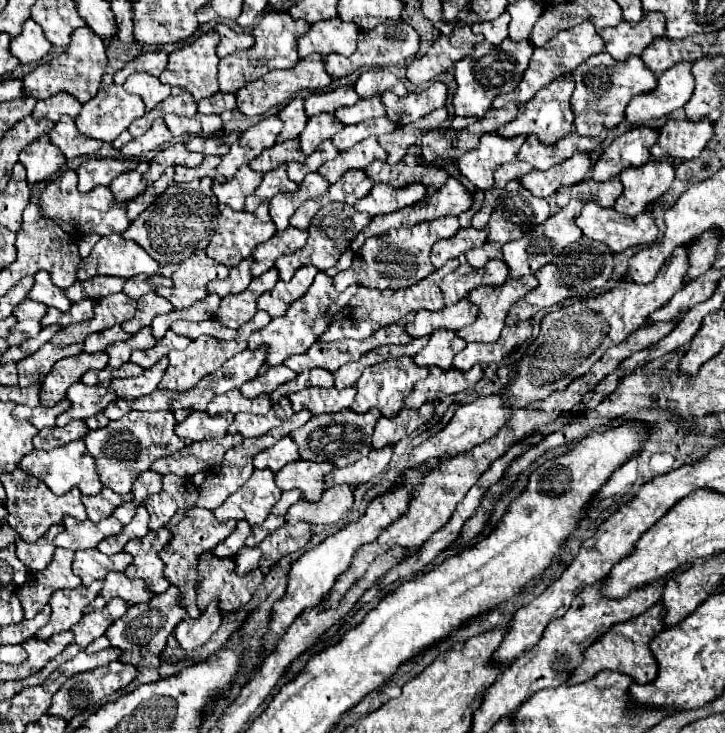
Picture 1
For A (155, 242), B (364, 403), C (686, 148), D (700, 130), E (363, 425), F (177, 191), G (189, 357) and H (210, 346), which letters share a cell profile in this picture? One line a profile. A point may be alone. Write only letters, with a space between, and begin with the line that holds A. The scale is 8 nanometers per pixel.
A F
B
C D
E
G H

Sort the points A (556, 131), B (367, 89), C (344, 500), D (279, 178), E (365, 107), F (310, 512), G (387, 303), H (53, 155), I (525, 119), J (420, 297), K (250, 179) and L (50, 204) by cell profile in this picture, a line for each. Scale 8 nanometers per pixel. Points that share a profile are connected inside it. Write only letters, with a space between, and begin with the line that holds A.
A I
B
C F
D
E
G J
H
K
L

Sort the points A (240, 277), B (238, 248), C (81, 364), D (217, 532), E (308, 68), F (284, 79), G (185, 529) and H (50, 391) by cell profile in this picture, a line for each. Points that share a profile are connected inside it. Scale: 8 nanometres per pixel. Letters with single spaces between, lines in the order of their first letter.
A
B
C H
D G
E F

